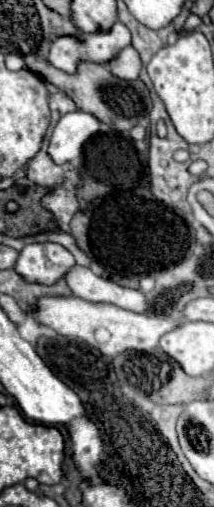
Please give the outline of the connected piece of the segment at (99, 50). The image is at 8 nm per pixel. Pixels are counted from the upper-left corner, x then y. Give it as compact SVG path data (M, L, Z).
M114 22L112 28L98 28L96 32L78 32L58 36L52 42L48 60L62 72L74 74L82 62L104 62L116 52L131 44L131 33L122 22Z

